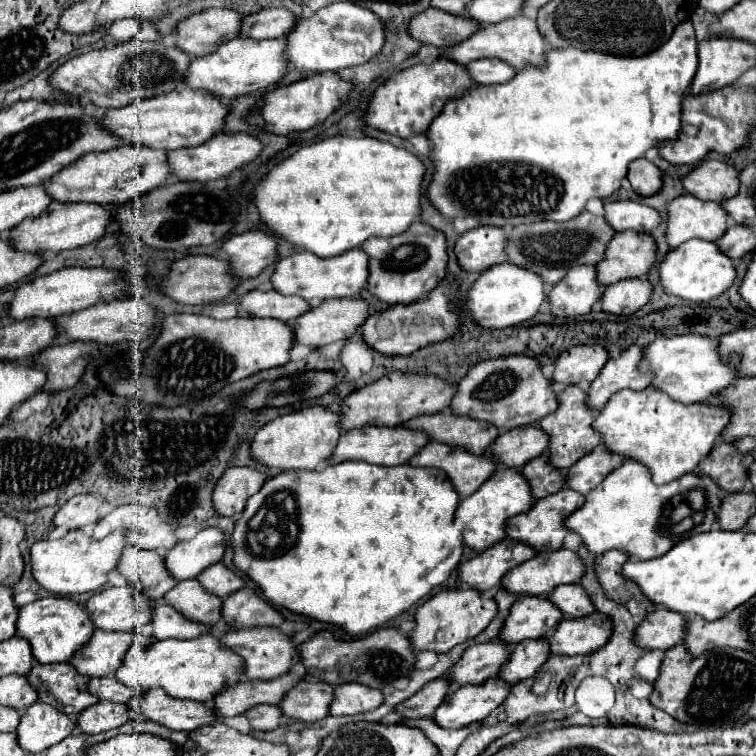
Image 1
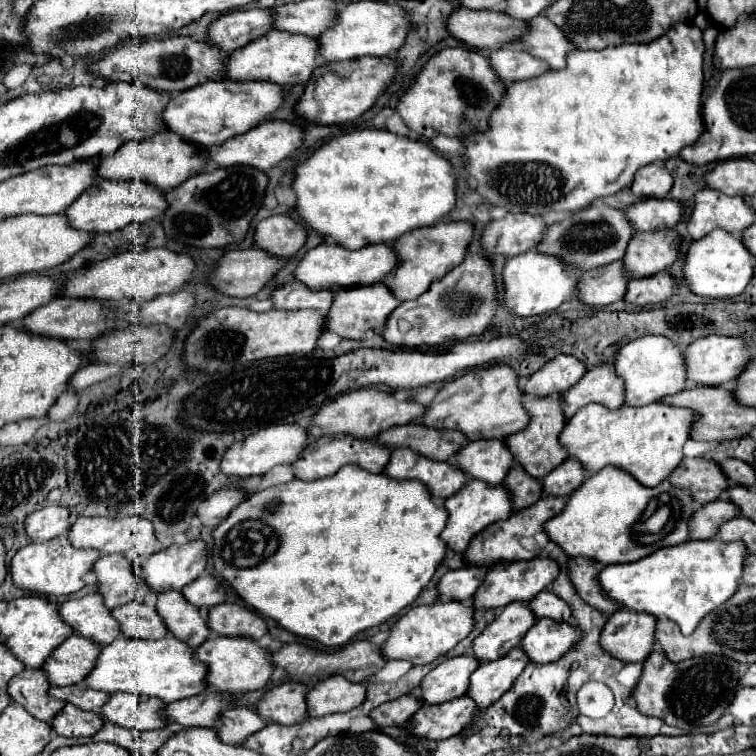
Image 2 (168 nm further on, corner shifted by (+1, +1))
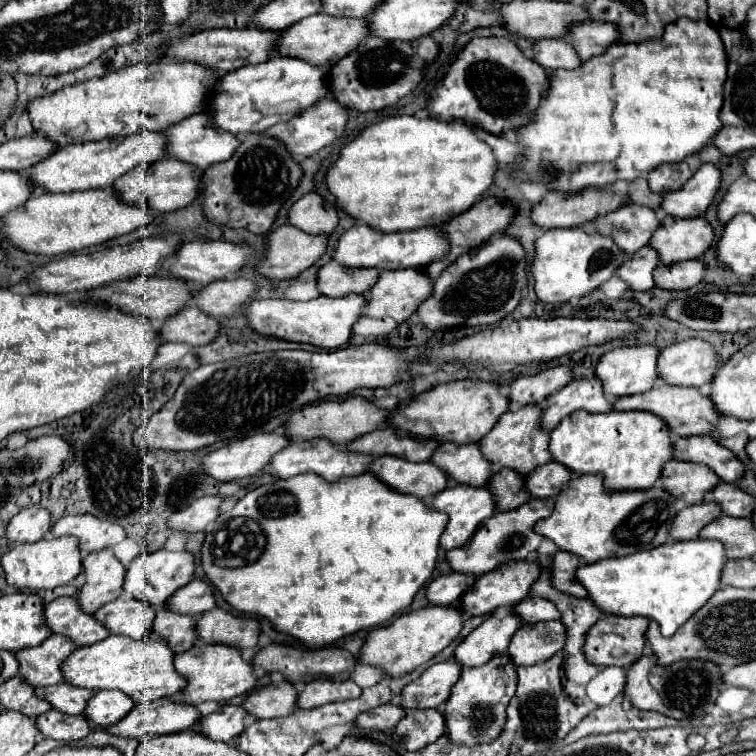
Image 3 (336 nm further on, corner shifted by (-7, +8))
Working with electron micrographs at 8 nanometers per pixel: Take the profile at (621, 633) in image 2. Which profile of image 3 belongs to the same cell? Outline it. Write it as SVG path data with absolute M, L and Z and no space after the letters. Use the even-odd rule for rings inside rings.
M605 614L603 618L597 620L597 624L587 632L587 642L585 642L585 656L591 664L603 664L603 666L627 666L639 660L643 656L645 648L645 632L647 632L649 620L645 616L615 616L615 614Z

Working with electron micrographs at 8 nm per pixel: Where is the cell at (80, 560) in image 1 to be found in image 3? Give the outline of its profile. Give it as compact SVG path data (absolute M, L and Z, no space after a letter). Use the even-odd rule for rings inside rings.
M71 536L43 538L43 540L33 542L33 544L17 544L9 552L3 554L1 566L5 570L7 582L19 590L23 590L23 588L47 590L47 588L65 586L83 572L79 542Z

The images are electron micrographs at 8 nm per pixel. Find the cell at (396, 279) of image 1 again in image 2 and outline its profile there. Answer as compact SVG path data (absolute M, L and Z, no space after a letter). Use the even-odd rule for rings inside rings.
M441 221L433 227L423 227L407 235L401 235L401 239L393 243L395 251L399 253L399 263L387 275L385 285L401 301L417 299L427 291L427 287L435 279L441 279L447 271L451 271L451 267L457 267L463 261L471 241L473 241L473 223L469 221Z

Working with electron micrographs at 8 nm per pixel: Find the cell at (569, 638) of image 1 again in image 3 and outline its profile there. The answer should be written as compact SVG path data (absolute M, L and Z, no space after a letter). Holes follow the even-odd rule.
M549 620L539 624L523 624L515 632L507 654L517 666L531 666L555 656L567 638L567 630L561 620Z

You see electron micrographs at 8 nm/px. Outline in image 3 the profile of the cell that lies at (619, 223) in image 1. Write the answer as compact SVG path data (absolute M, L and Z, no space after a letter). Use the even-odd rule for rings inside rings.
M703 164L689 180L675 192L663 194L661 210L669 216L699 216L713 202L719 186L719 170L713 164Z

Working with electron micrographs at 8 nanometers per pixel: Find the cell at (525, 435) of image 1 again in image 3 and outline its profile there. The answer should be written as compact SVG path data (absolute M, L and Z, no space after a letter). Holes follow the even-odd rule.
M445 442L437 448L431 462L461 484L487 486L493 476L493 464L483 456L477 444Z

